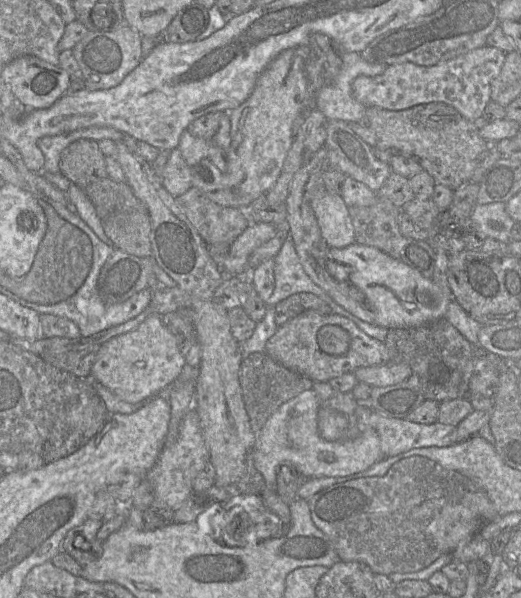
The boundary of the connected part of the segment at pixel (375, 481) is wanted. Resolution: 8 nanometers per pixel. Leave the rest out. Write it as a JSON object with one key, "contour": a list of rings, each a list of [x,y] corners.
{"contour":[[[417,455],[394,463],[383,476],[360,477],[328,486],[307,499],[307,503],[312,521],[331,541],[340,560],[364,563],[374,574],[387,576],[428,567],[442,554],[467,543],[486,522],[500,517],[485,491],[470,478]]]}

